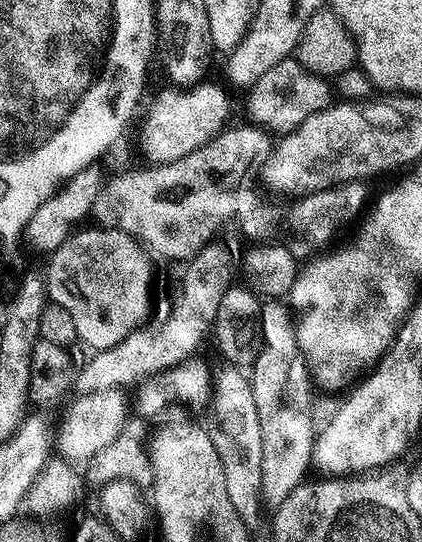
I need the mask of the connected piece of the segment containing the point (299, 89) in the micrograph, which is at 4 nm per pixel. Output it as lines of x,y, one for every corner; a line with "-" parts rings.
295,57
287,58
282,64
274,64
274,68
266,72
266,76
262,76
251,86
250,94
252,94
251,121
269,132
296,130
298,124
306,120
306,116
314,116
314,112
325,110
334,102
333,83
307,70
301,62
296,61

